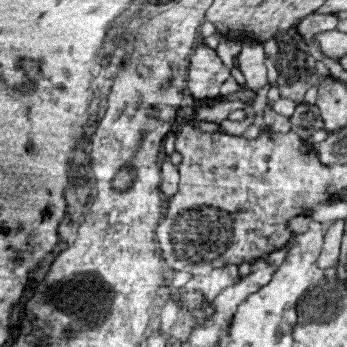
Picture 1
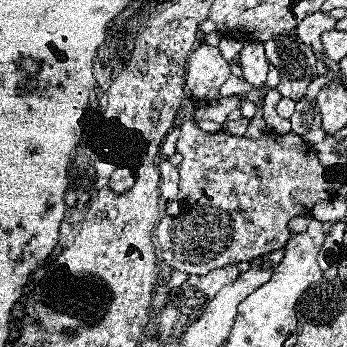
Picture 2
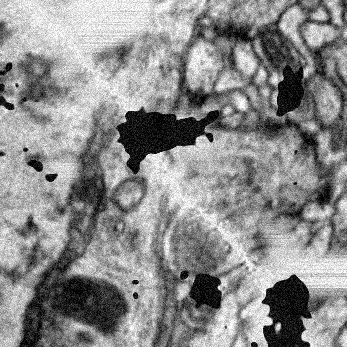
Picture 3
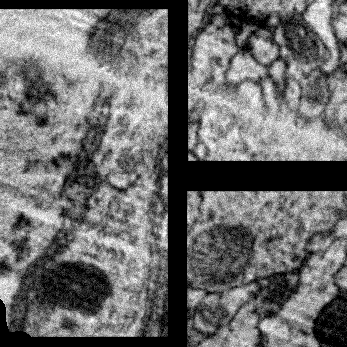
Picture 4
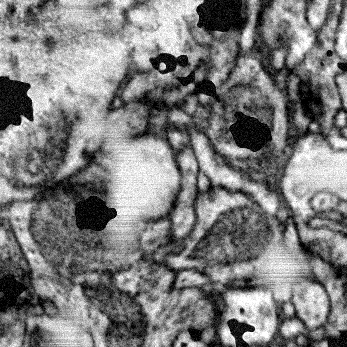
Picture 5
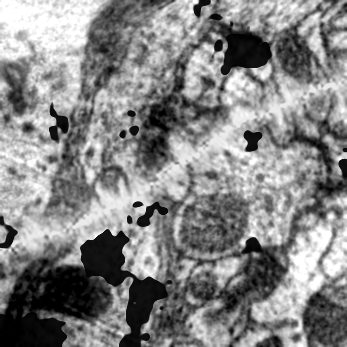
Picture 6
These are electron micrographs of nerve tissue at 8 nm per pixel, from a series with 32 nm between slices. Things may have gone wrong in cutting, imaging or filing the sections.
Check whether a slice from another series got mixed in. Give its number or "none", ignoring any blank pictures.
5

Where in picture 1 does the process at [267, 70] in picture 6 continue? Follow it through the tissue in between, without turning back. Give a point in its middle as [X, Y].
[251, 58]

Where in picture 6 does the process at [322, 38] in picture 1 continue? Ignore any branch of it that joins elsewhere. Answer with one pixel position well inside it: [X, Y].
[338, 41]

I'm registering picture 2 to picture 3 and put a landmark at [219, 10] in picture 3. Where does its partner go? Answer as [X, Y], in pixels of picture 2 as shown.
[225, 13]

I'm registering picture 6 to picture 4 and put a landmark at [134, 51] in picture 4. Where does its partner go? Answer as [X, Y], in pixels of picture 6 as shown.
[142, 44]

